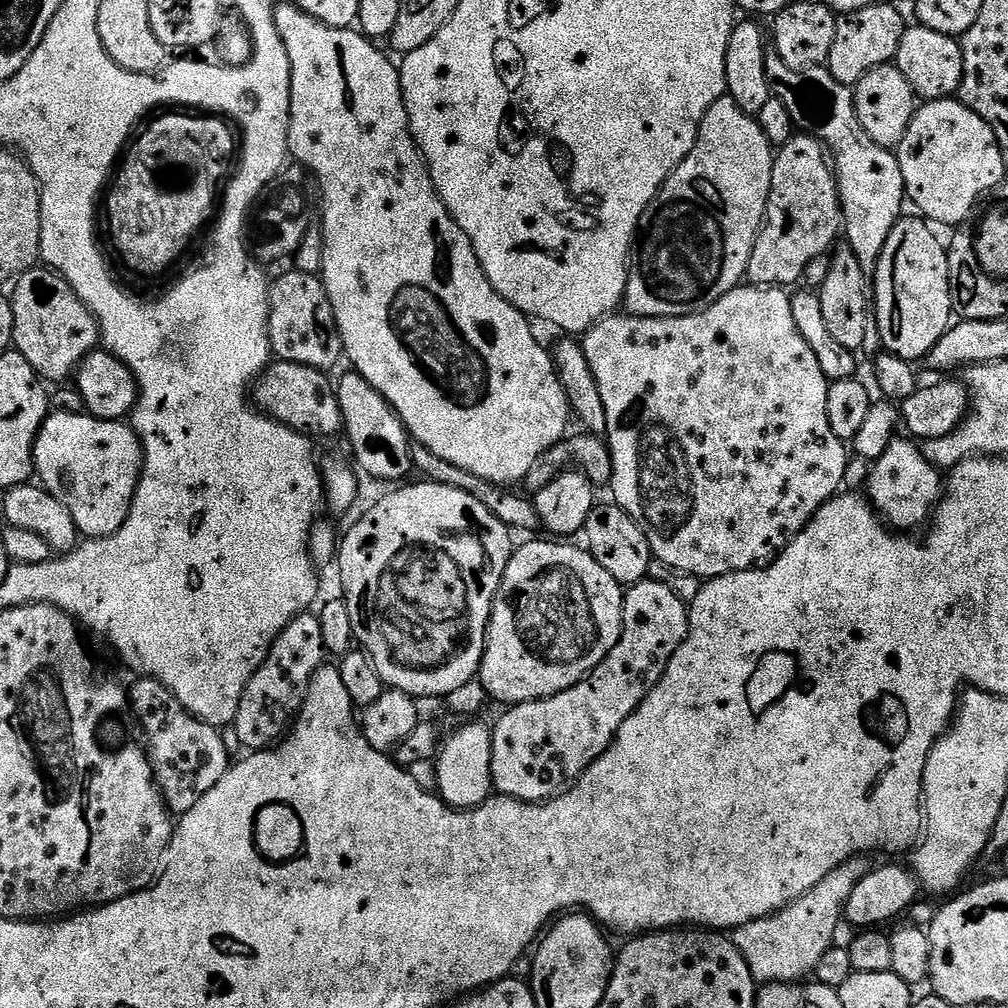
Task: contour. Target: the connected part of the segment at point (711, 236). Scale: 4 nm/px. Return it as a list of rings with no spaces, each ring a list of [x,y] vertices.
[[[725,94],[706,110],[700,123],[698,138],[694,142],[694,150],[686,154],[686,158],[670,174],[670,178],[660,188],[658,195],[650,202],[648,209],[642,214],[640,227],[632,241],[632,254],[628,261],[628,281],[624,291],[623,307],[634,316],[689,316],[695,312],[709,308],[718,298],[722,298],[730,290],[741,287],[748,271],[750,254],[754,250],[754,242],[758,238],[760,228],[764,225],[766,206],[770,198],[770,178],[772,177],[772,162],[774,159],[774,146],[769,143],[760,121],[755,116],[748,116],[734,102],[734,98]]]

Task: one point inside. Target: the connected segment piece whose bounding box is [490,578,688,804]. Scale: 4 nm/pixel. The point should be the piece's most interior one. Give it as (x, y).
(541, 747)

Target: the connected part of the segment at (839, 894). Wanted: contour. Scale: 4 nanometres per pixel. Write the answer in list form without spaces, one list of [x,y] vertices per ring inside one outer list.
[[[853,858],[838,866],[814,890],[802,894],[793,904],[788,904],[780,911],[758,918],[754,922],[746,922],[746,926],[731,929],[732,945],[746,958],[746,966],[750,966],[750,974],[761,985],[791,984],[811,977],[816,971],[822,954],[833,947],[834,940],[824,936],[824,932],[832,932],[839,926],[848,906],[848,896],[854,886],[872,871],[874,864],[868,858]]]

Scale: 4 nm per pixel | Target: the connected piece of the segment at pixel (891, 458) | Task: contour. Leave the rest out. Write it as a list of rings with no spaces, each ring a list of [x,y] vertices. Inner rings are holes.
[[[911,439],[908,440],[893,440],[886,454],[871,465],[866,485],[866,496],[872,507],[896,530],[912,530],[908,528],[918,527],[923,520],[925,523],[942,495],[941,469],[935,468],[920,453],[919,447]]]

